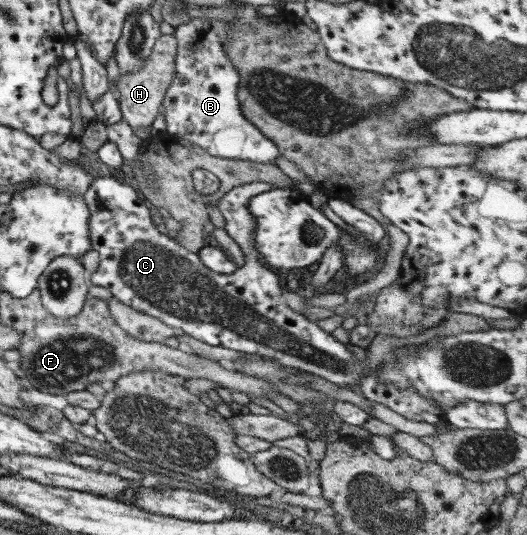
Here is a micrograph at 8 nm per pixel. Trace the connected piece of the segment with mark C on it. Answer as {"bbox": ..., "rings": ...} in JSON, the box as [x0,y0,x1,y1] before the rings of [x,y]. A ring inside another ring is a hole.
{"bbox":[84,177,446,424],"rings":[[[114,177],[97,178],[90,185],[90,189],[84,195],[84,201],[90,211],[90,243],[92,250],[96,250],[100,257],[98,268],[89,275],[92,285],[104,286],[114,295],[116,300],[126,304],[134,310],[158,318],[166,326],[170,326],[181,334],[189,334],[202,342],[212,346],[222,346],[238,352],[256,353],[267,359],[277,360],[280,364],[293,367],[300,371],[321,376],[336,385],[351,384],[360,385],[362,396],[405,416],[408,420],[416,422],[428,422],[438,424],[445,420],[446,411],[439,407],[439,402],[420,396],[413,386],[406,389],[398,389],[390,382],[381,382],[375,372],[365,372],[364,362],[356,363],[354,354],[346,347],[346,344],[334,339],[332,335],[318,327],[317,323],[310,321],[306,316],[292,311],[281,294],[281,288],[276,273],[272,273],[264,263],[260,263],[261,257],[254,247],[256,238],[255,218],[250,215],[247,204],[250,198],[256,194],[274,190],[276,186],[264,182],[244,184],[230,190],[219,199],[218,207],[224,216],[224,229],[228,230],[233,237],[238,238],[239,246],[246,262],[232,274],[218,274],[206,268],[197,253],[187,251],[178,246],[169,235],[161,234],[150,217],[148,204],[142,202],[136,190],[130,185],[118,182]]]}

